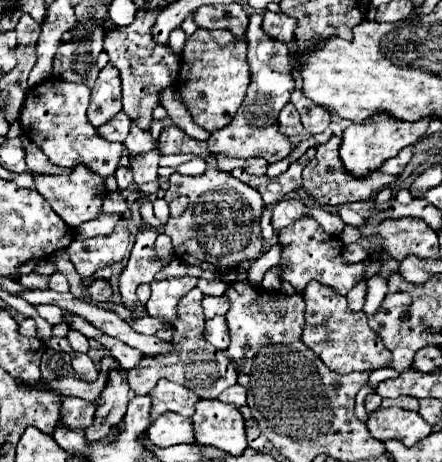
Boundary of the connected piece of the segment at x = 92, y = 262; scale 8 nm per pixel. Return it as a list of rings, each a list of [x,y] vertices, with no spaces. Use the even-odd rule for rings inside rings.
[[[122,218],[114,232],[108,236],[72,240],[72,244],[66,248],[66,254],[76,266],[76,272],[86,278],[100,268],[122,262],[128,256],[128,246],[130,246],[130,224],[126,218]]]

